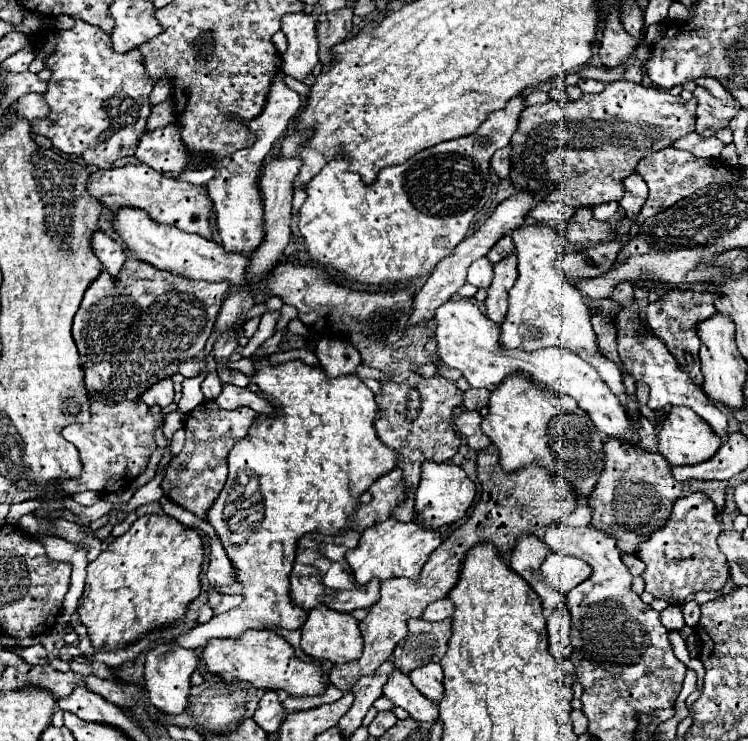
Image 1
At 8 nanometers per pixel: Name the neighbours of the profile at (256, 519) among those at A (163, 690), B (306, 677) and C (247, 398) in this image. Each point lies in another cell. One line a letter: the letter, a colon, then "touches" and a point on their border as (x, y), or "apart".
A: touches (186, 647)
B: touches (232, 638)
C: touches (265, 399)

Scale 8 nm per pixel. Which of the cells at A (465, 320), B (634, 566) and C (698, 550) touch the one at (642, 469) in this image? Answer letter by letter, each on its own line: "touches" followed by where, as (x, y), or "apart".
A: touches (623, 440)
B: touches (628, 553)
C: touches (670, 513)

